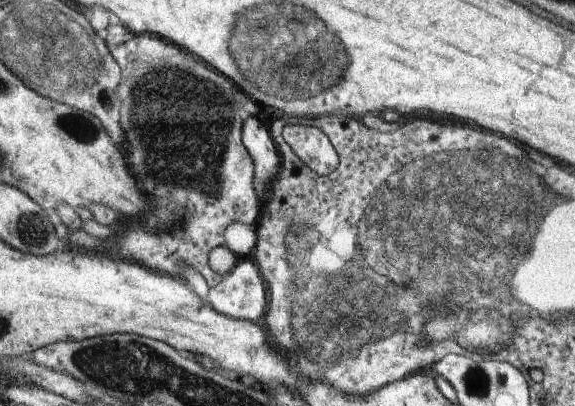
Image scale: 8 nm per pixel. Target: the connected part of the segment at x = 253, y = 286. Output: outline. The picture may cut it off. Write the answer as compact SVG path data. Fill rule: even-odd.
M253 257L244 258L244 261L240 261L236 268L223 275L223 278L216 286L209 287L207 298L210 304L217 311L235 319L262 321L269 305L269 289Z

